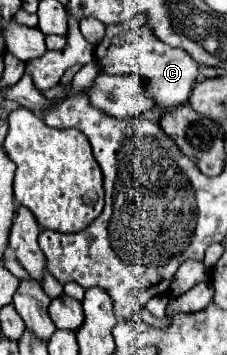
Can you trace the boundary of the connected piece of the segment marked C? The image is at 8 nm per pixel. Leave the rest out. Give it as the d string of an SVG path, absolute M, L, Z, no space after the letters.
M108 25L104 39L96 45L96 59L108 75L142 75L148 95L162 111L184 105L198 77L198 63L192 61L184 49L164 45L146 27L126 31L122 25Z

